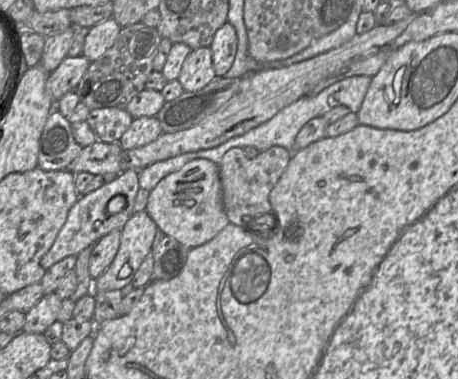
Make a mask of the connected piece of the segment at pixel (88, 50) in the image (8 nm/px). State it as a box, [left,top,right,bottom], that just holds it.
[82,17,120,62]

